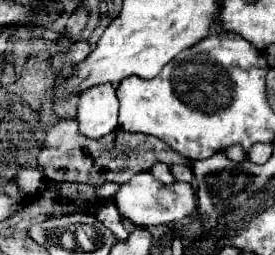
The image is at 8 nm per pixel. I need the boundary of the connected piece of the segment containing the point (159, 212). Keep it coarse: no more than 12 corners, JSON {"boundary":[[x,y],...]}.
{"boundary":[[143,172],[121,184],[117,210],[137,226],[173,224],[197,210],[189,182]]}

